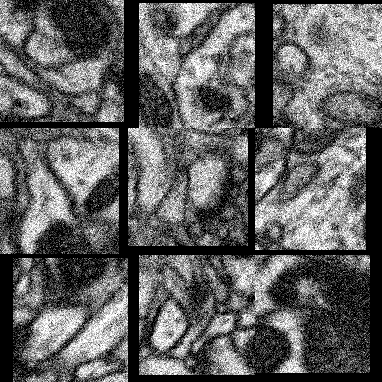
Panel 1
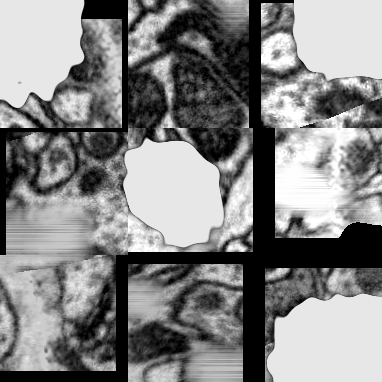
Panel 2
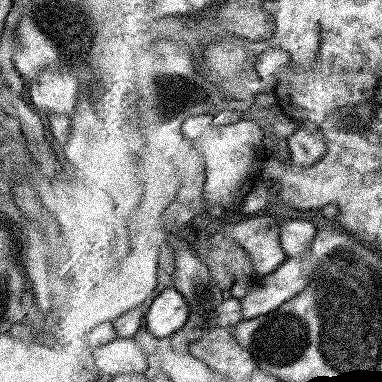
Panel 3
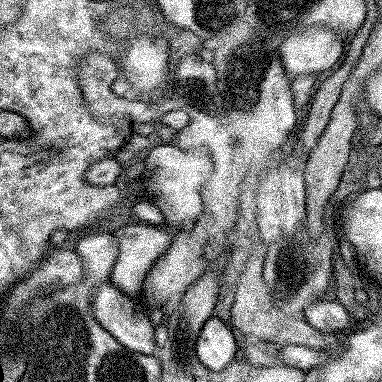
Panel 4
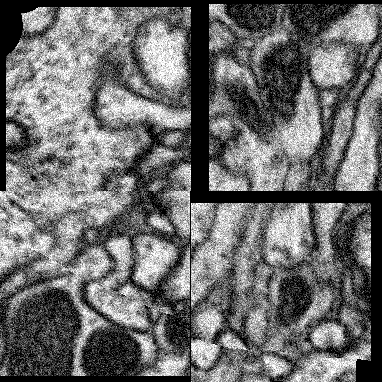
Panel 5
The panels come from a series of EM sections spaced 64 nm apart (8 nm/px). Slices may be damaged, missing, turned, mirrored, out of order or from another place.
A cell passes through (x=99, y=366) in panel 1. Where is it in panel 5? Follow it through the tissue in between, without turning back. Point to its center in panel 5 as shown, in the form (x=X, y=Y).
(x=274, y=367)

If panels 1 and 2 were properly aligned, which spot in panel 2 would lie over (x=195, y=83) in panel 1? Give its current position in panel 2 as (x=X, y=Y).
(x=137, y=328)

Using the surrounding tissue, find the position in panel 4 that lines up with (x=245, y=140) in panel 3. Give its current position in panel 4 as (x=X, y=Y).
(x=163, y=163)

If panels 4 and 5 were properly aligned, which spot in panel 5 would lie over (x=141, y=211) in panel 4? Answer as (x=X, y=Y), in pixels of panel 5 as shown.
(x=155, y=221)

